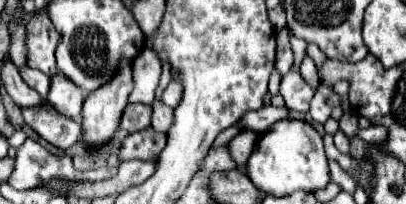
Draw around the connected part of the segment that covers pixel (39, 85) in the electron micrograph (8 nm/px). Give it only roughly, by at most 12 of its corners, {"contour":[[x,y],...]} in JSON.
{"contour":[[20,68],[30,88],[42,98],[50,92],[50,76],[32,68]]}

